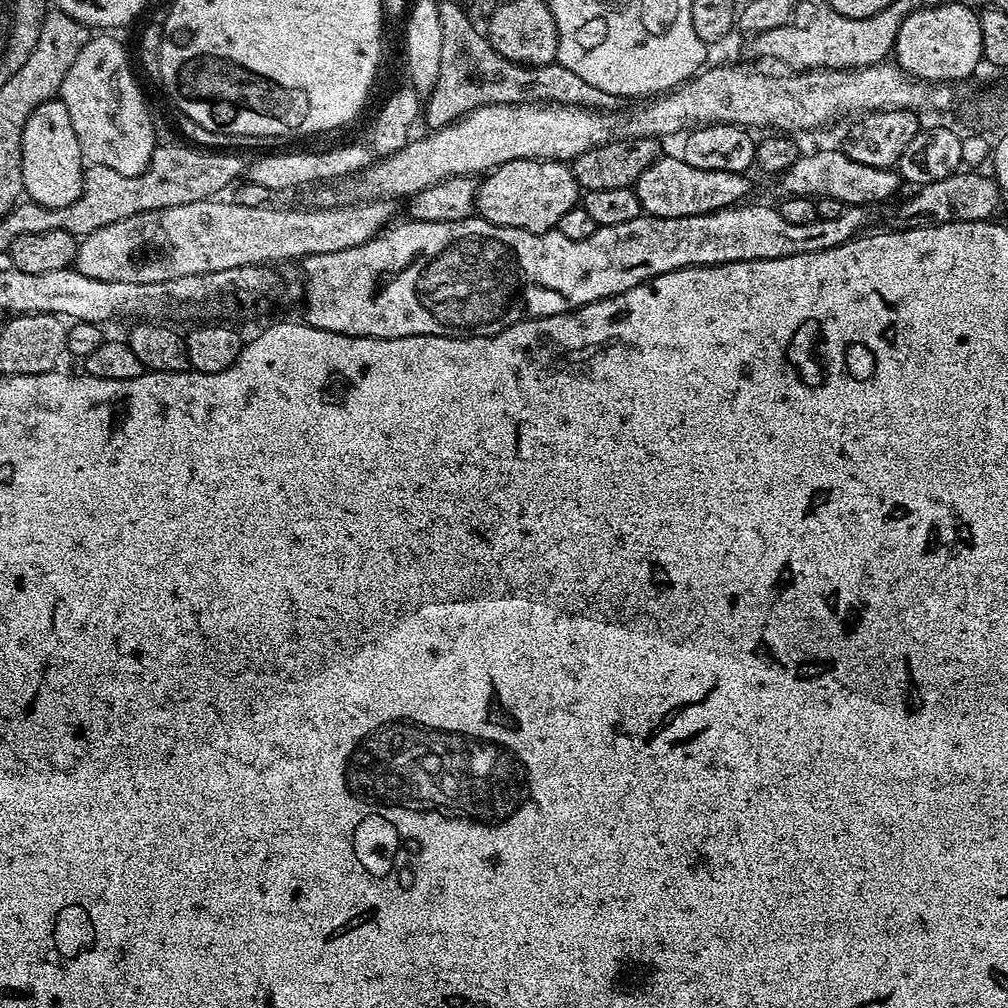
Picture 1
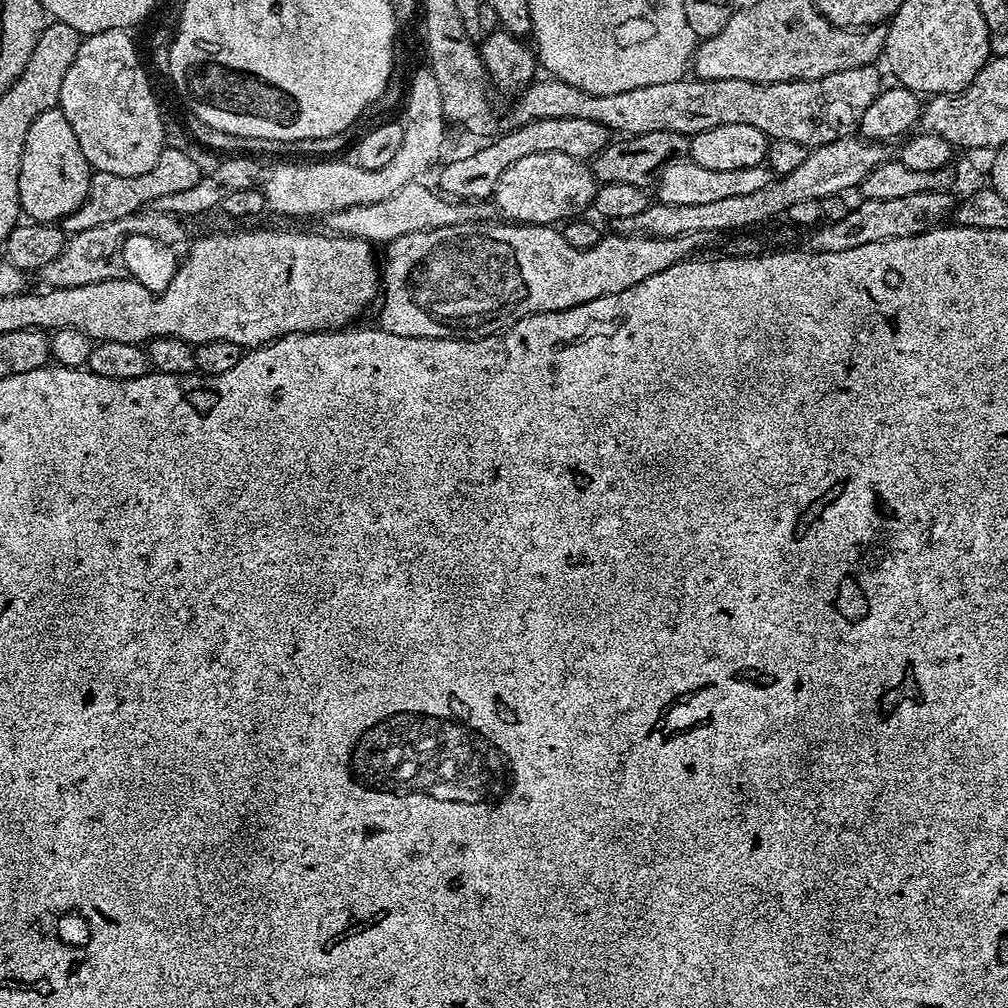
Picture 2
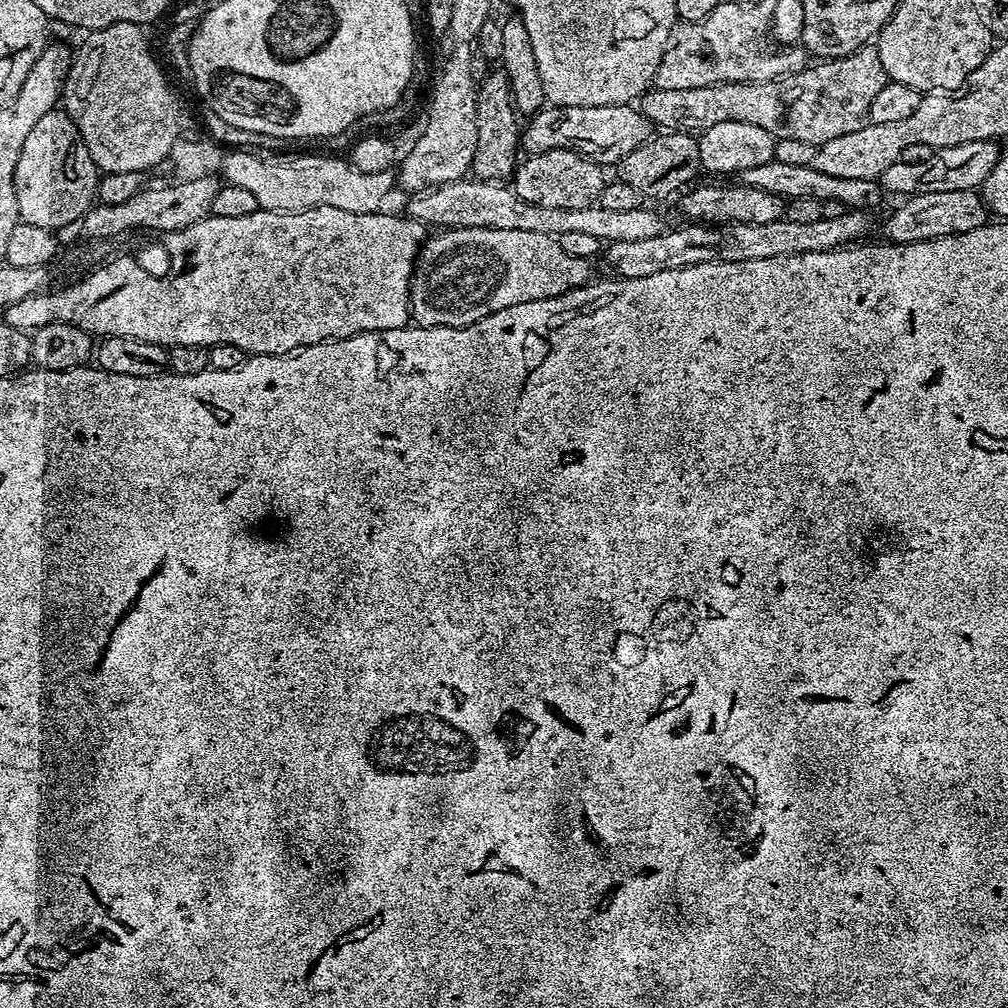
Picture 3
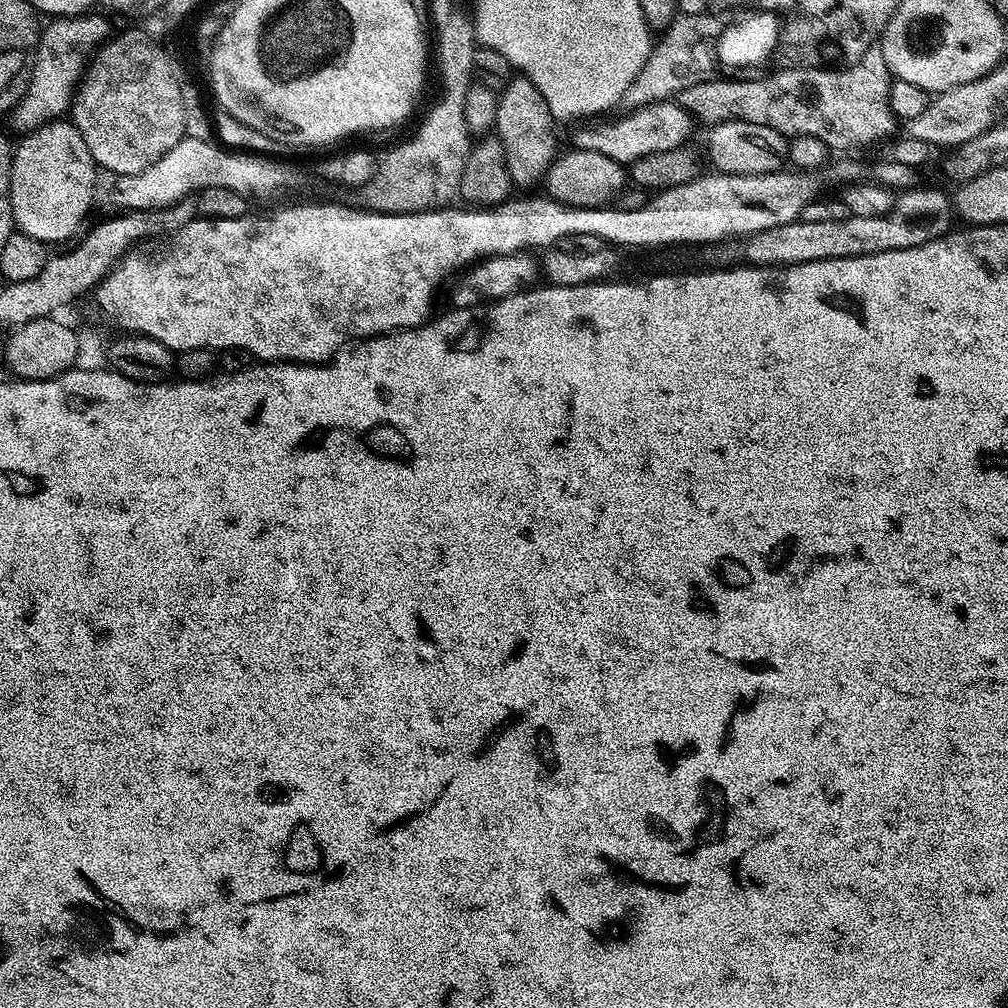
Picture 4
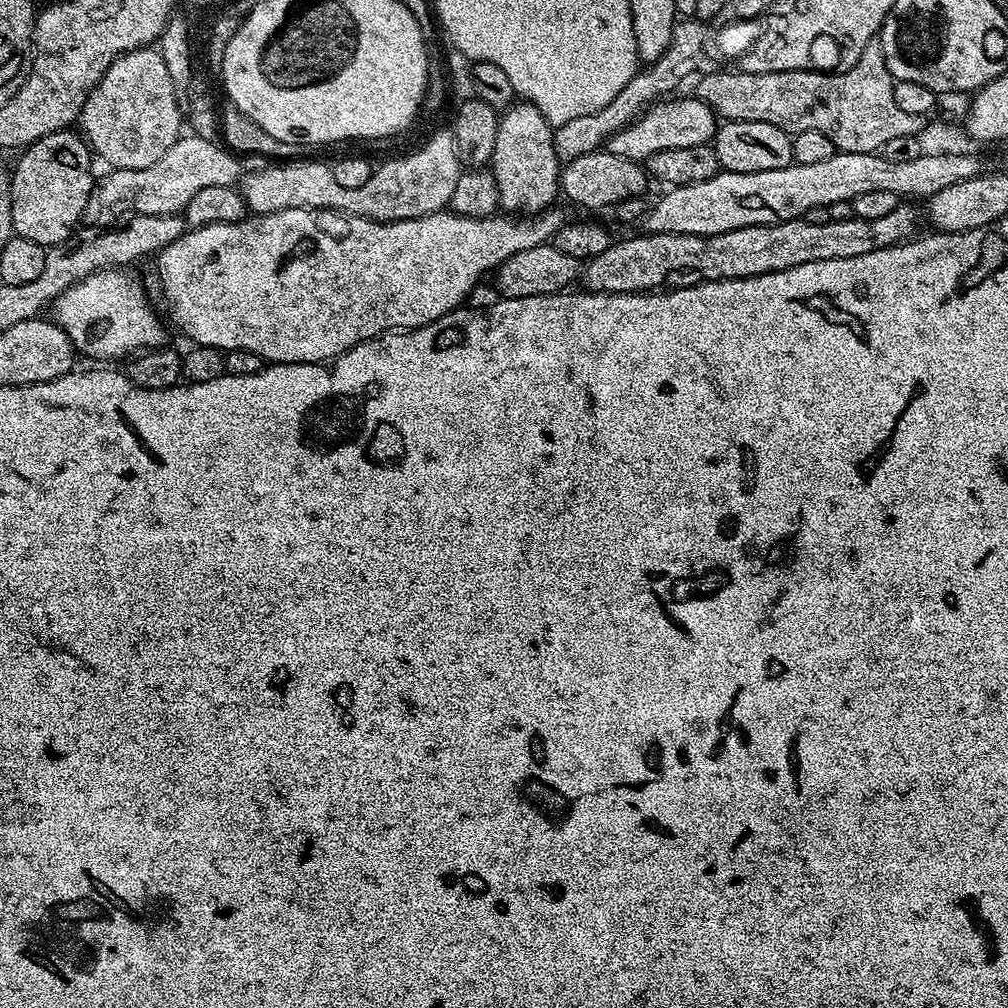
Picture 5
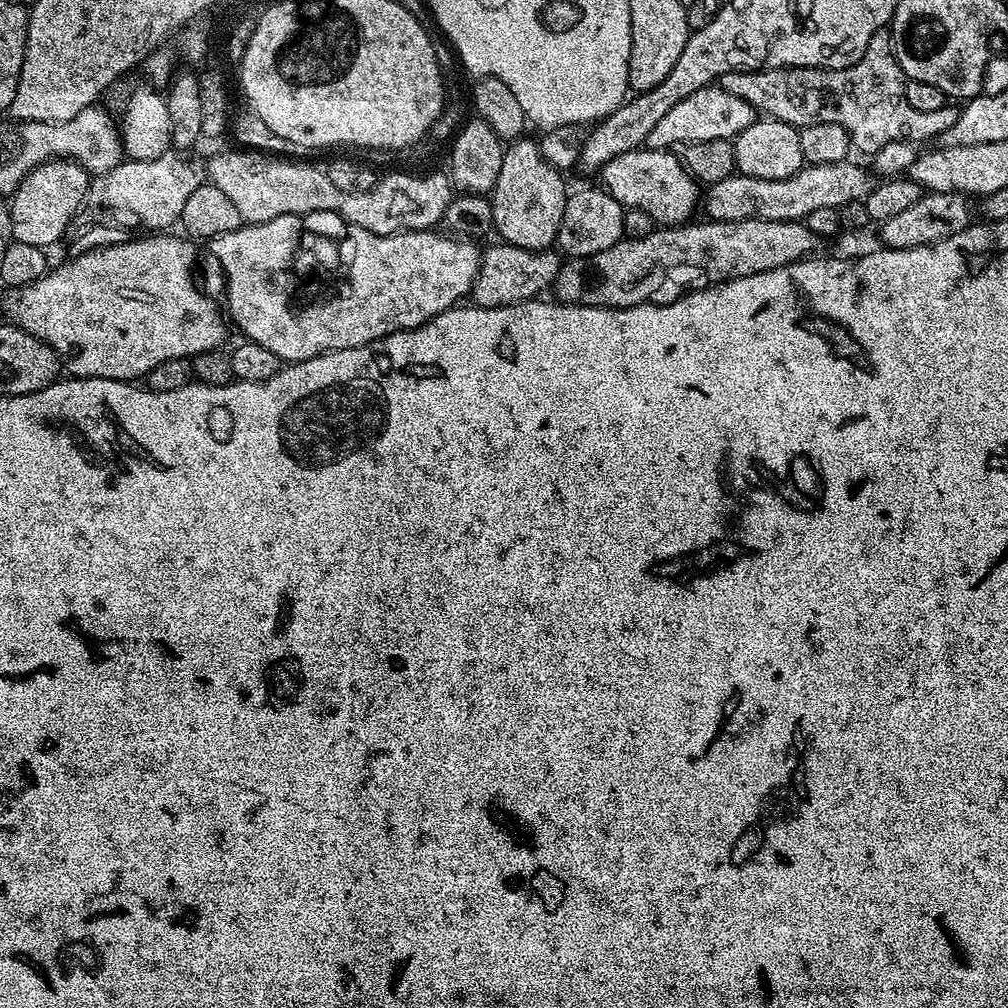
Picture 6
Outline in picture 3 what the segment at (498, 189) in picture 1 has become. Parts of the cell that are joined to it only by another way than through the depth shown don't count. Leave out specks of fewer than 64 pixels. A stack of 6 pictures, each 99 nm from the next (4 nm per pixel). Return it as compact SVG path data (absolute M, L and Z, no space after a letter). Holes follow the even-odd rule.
M550 150L546 154L528 156L514 173L514 187L518 198L542 206L558 206L562 210L588 208L597 203L604 191L605 169L594 160L588 160L570 150Z

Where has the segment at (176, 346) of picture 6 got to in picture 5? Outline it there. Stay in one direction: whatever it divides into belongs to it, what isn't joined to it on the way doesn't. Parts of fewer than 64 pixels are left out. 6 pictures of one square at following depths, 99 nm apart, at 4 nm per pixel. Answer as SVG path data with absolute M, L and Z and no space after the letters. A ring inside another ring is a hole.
M120 266L102 268L82 278L56 297L50 312L53 312L54 323L67 334L77 353L81 357L89 356L92 362L123 361L165 343L164 328L155 310L148 305L143 286Z

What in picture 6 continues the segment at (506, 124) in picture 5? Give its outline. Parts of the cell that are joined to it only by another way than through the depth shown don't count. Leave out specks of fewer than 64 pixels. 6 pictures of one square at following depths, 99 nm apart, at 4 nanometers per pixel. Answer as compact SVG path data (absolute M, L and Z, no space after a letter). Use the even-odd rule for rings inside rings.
M518 138L504 149L499 172L490 191L491 216L495 235L503 243L531 252L543 252L556 244L556 235L565 214L568 189L561 171L549 165L533 140Z

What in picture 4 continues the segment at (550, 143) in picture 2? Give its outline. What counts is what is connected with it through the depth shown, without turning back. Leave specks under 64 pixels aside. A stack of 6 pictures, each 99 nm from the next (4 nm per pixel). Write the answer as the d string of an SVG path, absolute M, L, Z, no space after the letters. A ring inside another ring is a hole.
M676 102L646 104L643 108L634 108L617 120L600 118L595 122L580 122L572 132L571 147L576 150L590 150L594 154L606 154L621 166L630 166L638 158L658 154L662 150L674 150L685 143L692 132L694 122L686 111Z

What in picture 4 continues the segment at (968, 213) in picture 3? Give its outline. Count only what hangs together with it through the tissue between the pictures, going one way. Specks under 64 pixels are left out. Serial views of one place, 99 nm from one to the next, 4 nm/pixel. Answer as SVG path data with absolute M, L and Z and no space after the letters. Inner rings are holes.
M913 186L901 191L892 209L878 218L848 215L838 222L802 222L798 219L793 224L784 224L780 228L755 232L747 241L748 248L746 244L746 260L748 256L747 263L752 266L783 266L906 250L948 235L954 228L952 220L954 221L954 204L949 193L947 196L936 188Z

